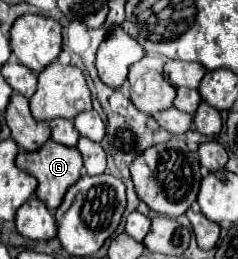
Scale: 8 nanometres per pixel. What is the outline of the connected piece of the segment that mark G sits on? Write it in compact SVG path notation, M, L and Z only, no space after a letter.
M47 141L43 147L39 147L37 151L33 153L27 153L27 151L21 151L17 155L17 167L27 171L29 175L33 175L37 179L37 197L49 207L49 211L55 211L65 195L65 191L81 177L81 169L83 169L83 159L81 159L81 153L75 149L75 147L65 147L65 145L59 145L55 141Z

